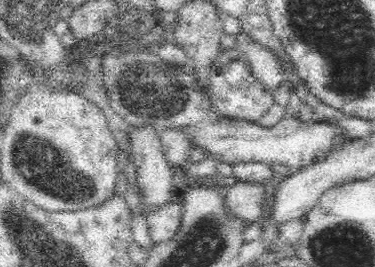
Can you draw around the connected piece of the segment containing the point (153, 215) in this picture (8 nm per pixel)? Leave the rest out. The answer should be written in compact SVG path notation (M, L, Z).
M173 197L167 204L144 214L147 230L153 243L157 241L167 241L175 236L177 226L179 226L179 204L176 197Z

